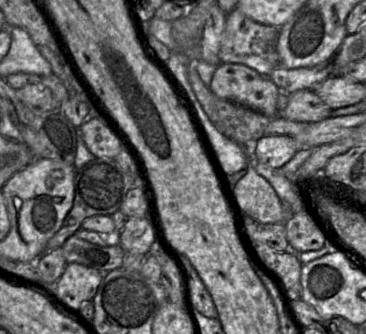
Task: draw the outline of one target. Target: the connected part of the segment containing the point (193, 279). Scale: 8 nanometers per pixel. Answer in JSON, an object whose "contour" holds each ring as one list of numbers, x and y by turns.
{"contour":[[177,250,176,253,182,261,188,280,189,297,193,310,201,313,203,316,208,318,218,318,218,312,213,302,213,299,199,277,197,271,189,261,189,259,180,254]]}

